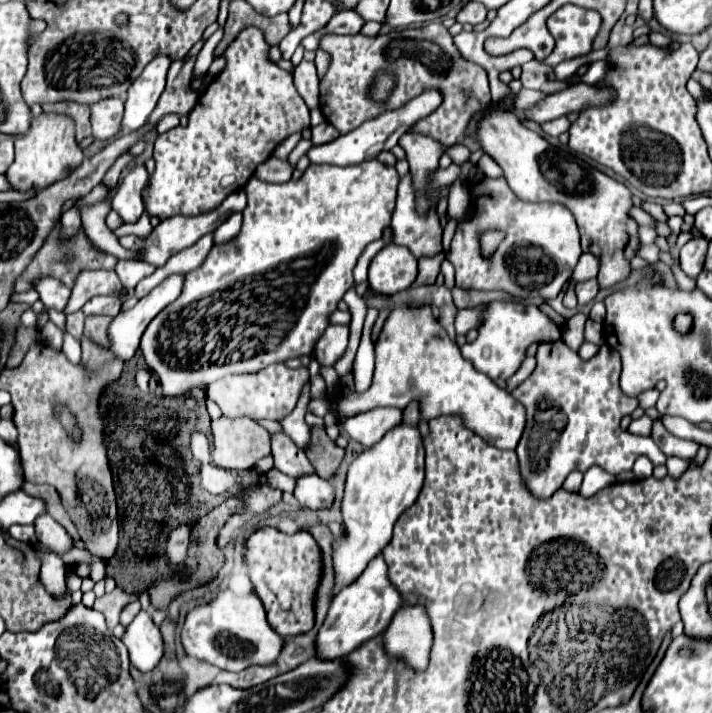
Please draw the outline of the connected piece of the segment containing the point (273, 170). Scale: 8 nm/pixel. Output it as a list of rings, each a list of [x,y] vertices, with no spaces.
[[[270,156],[266,162],[262,162],[258,168],[256,168],[256,176],[260,180],[266,180],[266,182],[288,182],[292,178],[292,172],[294,168],[290,166],[288,160],[280,160],[276,156]]]

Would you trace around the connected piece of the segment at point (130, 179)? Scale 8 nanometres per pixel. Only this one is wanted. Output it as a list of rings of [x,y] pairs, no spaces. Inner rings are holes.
[[[134,164],[134,168],[122,178],[118,190],[112,198],[112,210],[116,210],[124,222],[138,222],[144,208],[142,208],[142,188],[148,180],[148,172],[144,164]]]

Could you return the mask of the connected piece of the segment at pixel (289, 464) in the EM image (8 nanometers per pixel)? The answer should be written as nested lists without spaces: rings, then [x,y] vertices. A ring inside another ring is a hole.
[[[270,432],[272,434],[272,454],[274,454],[274,468],[280,472],[298,478],[302,474],[312,474],[314,468],[304,452],[292,442],[290,436],[284,432]]]

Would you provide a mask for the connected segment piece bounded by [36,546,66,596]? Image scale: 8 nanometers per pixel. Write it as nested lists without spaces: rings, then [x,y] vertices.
[[[36,546],[36,552],[42,556],[42,582],[54,596],[62,596],[66,590],[64,578],[66,578],[66,564],[56,554],[42,554]]]

